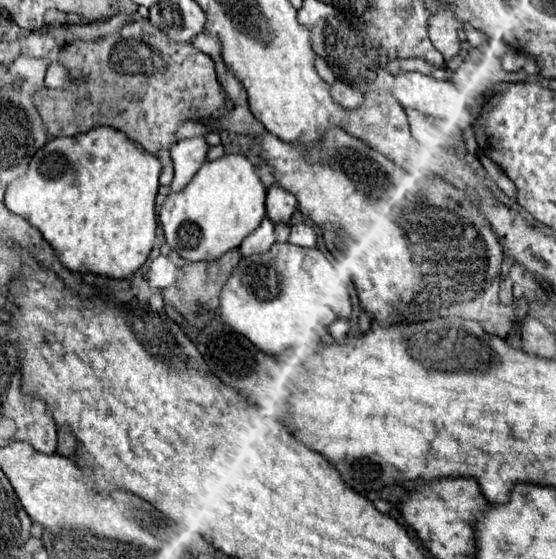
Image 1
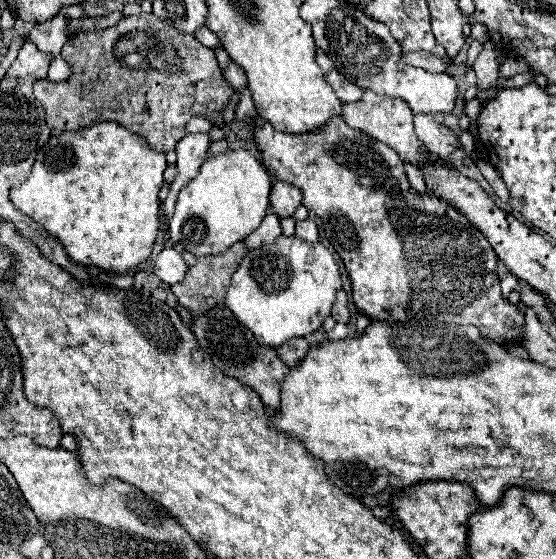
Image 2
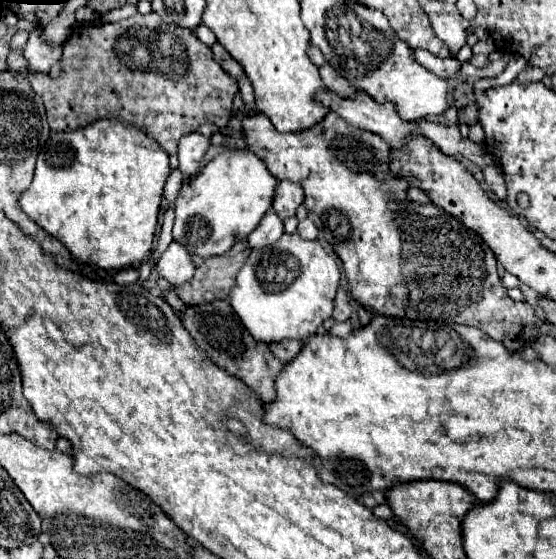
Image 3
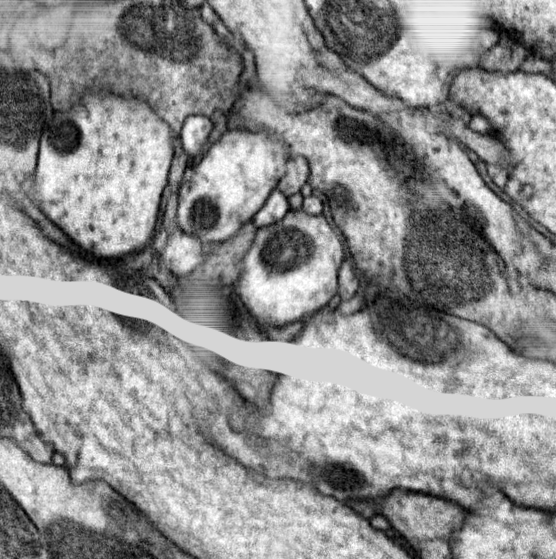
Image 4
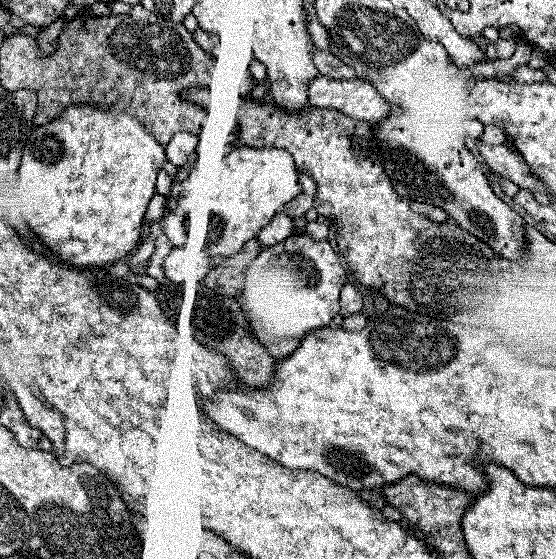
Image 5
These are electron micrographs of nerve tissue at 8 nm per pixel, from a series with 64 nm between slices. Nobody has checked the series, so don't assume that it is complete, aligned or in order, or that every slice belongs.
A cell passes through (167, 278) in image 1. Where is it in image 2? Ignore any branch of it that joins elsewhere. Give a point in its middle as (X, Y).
(170, 267)

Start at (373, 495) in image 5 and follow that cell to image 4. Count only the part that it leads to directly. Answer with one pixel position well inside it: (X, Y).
(366, 509)

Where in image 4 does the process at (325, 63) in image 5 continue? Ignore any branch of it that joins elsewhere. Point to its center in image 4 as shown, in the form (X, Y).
(328, 59)

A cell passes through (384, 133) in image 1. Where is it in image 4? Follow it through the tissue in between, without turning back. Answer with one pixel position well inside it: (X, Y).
(351, 88)

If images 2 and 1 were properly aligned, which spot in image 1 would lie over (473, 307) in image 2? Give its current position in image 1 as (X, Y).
(477, 301)

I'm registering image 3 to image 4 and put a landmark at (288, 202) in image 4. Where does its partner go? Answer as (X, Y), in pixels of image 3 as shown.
(283, 224)

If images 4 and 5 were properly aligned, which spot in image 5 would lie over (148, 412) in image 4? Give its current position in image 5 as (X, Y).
(136, 398)

